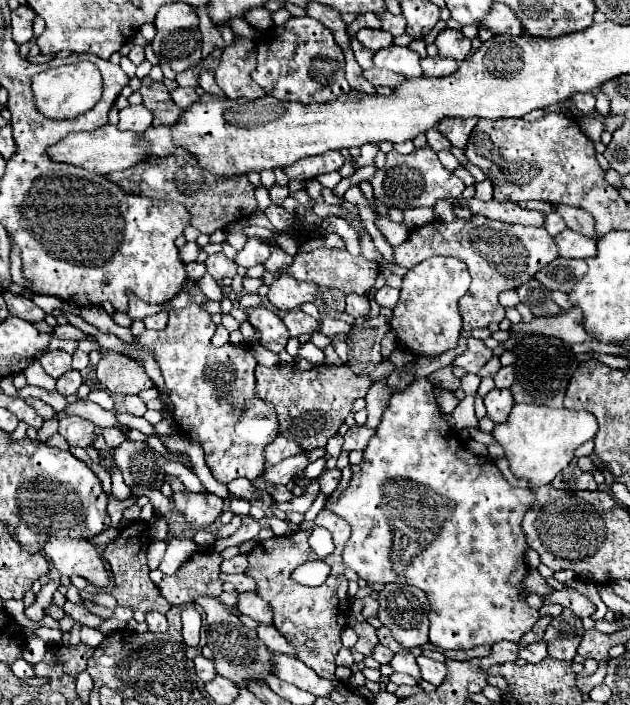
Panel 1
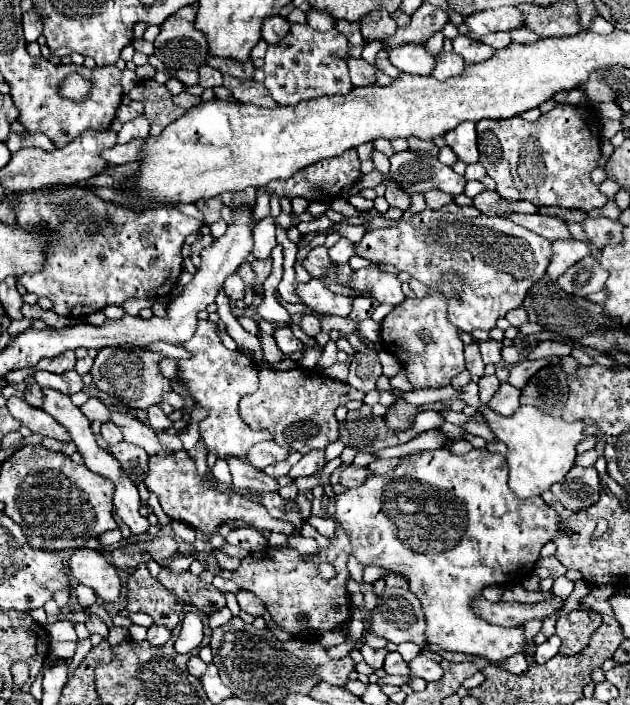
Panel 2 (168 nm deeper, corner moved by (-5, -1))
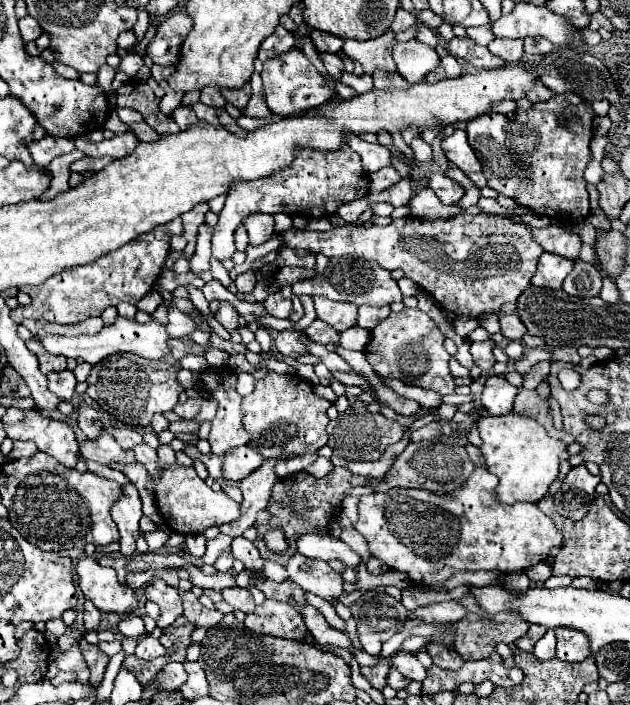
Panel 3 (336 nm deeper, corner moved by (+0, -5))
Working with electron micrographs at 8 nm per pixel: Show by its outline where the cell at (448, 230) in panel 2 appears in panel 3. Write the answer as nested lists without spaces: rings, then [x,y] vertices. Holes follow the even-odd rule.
[[[459,214],[453,218],[437,218],[437,220],[419,220],[405,218],[393,220],[389,226],[335,226],[329,232],[315,230],[283,230],[279,232],[285,248],[291,250],[309,250],[313,254],[331,256],[357,256],[365,260],[373,260],[387,270],[401,268],[407,278],[417,282],[423,290],[427,290],[443,310],[455,316],[481,318],[489,314],[499,314],[499,306],[505,302],[517,302],[519,294],[531,284],[531,278],[537,270],[537,260],[543,254],[543,248],[533,240],[531,228],[525,224],[517,224],[507,218],[497,218],[489,214]]]

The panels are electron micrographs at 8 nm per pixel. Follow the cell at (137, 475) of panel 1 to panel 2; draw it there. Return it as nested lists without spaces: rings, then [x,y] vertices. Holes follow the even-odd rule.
[[[120,442],[114,446],[108,446],[108,452],[116,456],[116,460],[122,464],[122,470],[128,474],[128,478],[132,478],[134,484],[146,480],[150,456],[146,454],[144,448],[130,442]]]

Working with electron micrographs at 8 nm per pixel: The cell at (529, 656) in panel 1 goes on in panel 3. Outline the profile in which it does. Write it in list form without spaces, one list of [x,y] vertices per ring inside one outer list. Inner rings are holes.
[[[547,630],[545,636],[535,642],[533,654],[539,660],[551,660],[551,658],[555,658],[555,632],[553,630]]]

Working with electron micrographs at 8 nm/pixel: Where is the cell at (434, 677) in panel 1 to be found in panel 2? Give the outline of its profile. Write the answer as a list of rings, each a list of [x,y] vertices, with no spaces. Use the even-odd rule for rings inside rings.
[[[420,654],[420,656],[416,656],[412,662],[408,662],[408,668],[410,668],[410,672],[412,672],[414,676],[424,678],[426,682],[440,680],[442,674],[444,674],[442,666],[440,666],[436,660],[432,660],[432,658],[424,656],[424,654]]]

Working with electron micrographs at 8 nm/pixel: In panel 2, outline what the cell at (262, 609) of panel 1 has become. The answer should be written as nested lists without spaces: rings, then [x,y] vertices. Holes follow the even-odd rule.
[[[240,590],[240,592],[236,594],[236,598],[238,598],[238,604],[240,604],[240,608],[242,608],[244,612],[248,612],[248,614],[252,614],[252,616],[264,616],[266,606],[264,606],[264,602],[260,602],[260,598],[254,596],[252,592]]]

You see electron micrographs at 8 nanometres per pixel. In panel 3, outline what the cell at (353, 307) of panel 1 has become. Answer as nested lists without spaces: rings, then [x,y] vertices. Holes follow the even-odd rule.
[[[361,306],[361,308],[359,308],[359,322],[357,322],[357,326],[367,328],[367,330],[373,330],[373,328],[375,328],[381,320],[385,320],[389,314],[391,314],[391,308],[389,308],[389,306],[383,306],[383,308]]]

